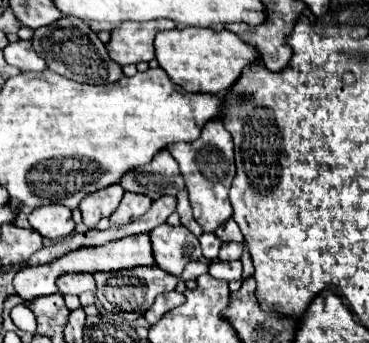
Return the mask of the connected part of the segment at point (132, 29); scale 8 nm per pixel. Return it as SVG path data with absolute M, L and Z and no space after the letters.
M168 19L146 21L146 23L124 23L122 29L112 31L112 39L108 43L110 57L118 65L140 63L154 59L154 35L158 31L176 29L176 25Z

